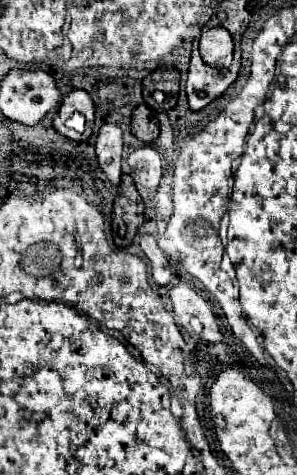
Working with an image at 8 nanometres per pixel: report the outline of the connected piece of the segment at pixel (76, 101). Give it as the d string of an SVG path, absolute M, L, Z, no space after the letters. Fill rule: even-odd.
M72 90L64 100L62 100L62 106L58 110L58 116L54 118L54 128L70 138L70 140L78 140L78 142L84 142L90 138L92 134L92 126L94 126L94 102L90 98L90 94L86 90ZM74 112L82 112L86 116L86 130L82 134L66 128L66 120L74 114Z

